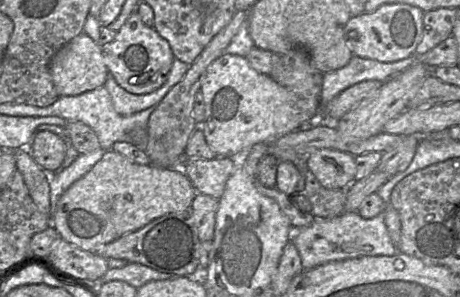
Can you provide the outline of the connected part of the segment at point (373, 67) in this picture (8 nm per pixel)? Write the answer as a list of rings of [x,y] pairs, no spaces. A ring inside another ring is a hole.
[[[353,55],[344,67],[324,73],[321,110],[315,120],[315,125],[329,122],[324,113],[324,107],[345,89],[362,81],[377,80],[385,82],[415,62],[417,62],[417,57],[414,55],[395,62],[379,62]]]

